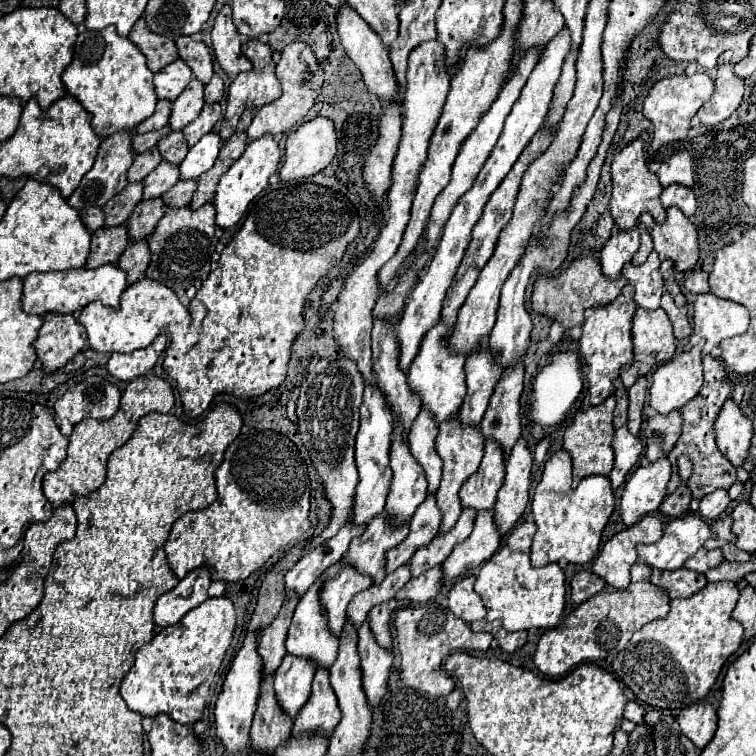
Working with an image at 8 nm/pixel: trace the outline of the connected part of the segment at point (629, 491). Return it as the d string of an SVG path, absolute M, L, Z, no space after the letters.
M666 457L638 467L622 493L620 499L620 519L624 525L634 525L644 515L650 515L658 509L666 497L666 485L670 481L670 461Z

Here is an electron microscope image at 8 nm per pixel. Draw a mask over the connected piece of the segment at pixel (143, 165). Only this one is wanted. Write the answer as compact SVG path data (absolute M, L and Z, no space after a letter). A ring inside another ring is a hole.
M152 147L140 155L134 157L134 163L128 169L128 183L140 183L144 181L144 177L154 171L154 167L158 167L158 163L162 161L162 157L158 155L158 149Z

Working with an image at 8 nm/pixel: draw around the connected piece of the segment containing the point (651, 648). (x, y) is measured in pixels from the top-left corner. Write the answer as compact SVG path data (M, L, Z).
M720 581L720 583L708 583L704 589L698 591L698 595L686 597L686 599L672 599L670 601L670 613L664 619L656 619L648 625L644 625L640 631L632 635L628 645L616 655L612 661L614 675L646 705L654 709L684 709L708 695L712 685L716 683L724 663L732 653L738 651L742 643L742 625L732 619L732 611L736 607L736 601L740 597L740 591L736 583L732 581Z

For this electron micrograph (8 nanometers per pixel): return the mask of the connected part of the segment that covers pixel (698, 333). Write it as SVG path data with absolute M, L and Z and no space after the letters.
M704 293L704 295L698 295L696 301L694 301L694 337L698 339L704 339L704 349L702 349L702 355L708 355L722 339L728 339L728 337L736 337L736 335L742 335L746 329L748 329L748 311L746 307L742 305L736 305L734 301L726 301L726 299L720 299L712 293Z

